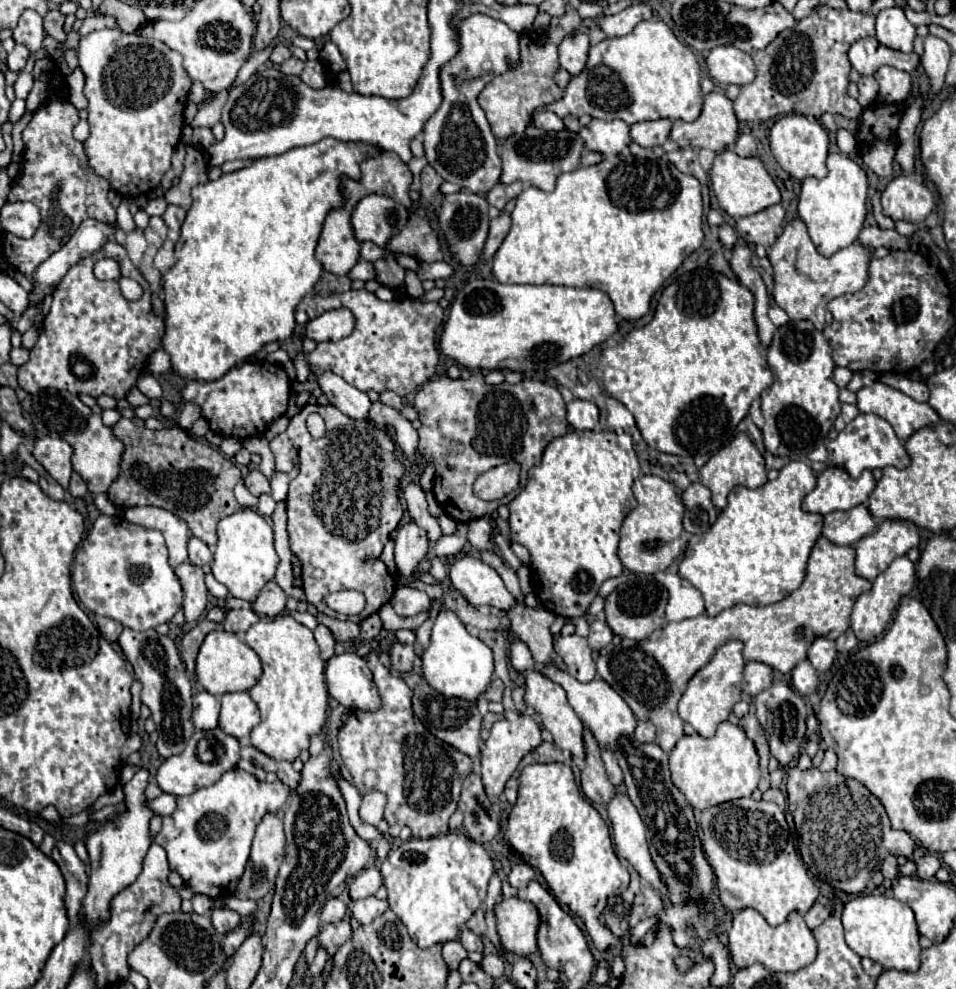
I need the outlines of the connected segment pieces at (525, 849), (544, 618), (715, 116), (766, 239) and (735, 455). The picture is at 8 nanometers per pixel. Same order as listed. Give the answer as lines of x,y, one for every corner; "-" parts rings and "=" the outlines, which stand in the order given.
535,763
521,771
519,797
509,815
505,835
523,861
541,871
557,901
583,919
593,945
599,951
607,951
615,937
599,923
599,915
609,895
619,895
627,889
629,871
615,855
607,823
595,807
581,797
569,765
=
515,601
515,605
507,611
507,617
511,621
511,631
531,649
537,665
557,663
561,669
565,669
553,651
553,635
549,631
549,625
555,621
555,615
551,611
537,611
=
723,89
719,91
711,91
705,95
705,103
703,103
703,111
699,115
697,121
687,123
687,121
675,121
673,129
671,129
671,139
675,139
679,143
679,147
705,147
711,151
723,151
725,147
731,147
737,139
737,131
739,131
739,123
733,111
733,101
725,95
=
771,205
755,215
737,219
735,229
743,241
753,243
753,245
771,247
777,239
777,231
783,223
783,215
785,211
781,205
=
739,433
727,447
723,447
717,455
713,455
701,469
699,469
699,479
705,483
705,487
711,489
713,493
713,505
719,509
727,507
727,495
733,487
745,485
749,489
761,487
767,481
767,469
763,455
757,451
757,447
751,443
747,433

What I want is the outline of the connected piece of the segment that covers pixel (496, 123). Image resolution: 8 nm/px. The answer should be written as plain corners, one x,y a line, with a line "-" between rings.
569,5
569,11
563,17
553,17
549,23
549,29
545,31
547,39
541,43
533,35
521,35
521,51
519,51
519,63
509,67
509,71
497,75
479,95
479,105
487,115
487,121
491,125
491,131
499,139
507,139
515,133
525,131
527,117
535,107
553,103
563,97
563,89
555,83
555,73
559,71
559,59
557,59
557,47
559,43
575,33
581,27
579,13

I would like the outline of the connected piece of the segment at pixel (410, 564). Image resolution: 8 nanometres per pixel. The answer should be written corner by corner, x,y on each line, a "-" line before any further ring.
411,521
395,531
393,541
395,541
395,563
397,563
399,573
411,575
415,571
415,567
429,553
427,531

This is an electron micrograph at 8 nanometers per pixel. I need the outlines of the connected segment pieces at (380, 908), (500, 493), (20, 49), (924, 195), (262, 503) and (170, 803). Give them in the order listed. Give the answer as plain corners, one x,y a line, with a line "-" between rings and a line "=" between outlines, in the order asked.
365,897
365,899
359,899
353,903
351,907
351,915
361,923
361,925
367,925
371,923
375,917
383,915
387,911
387,901
381,901
377,897
=
515,461
493,467
475,481
473,493
485,501
503,499
507,493
511,493
519,485
519,471
521,467
=
17,43
17,45
15,45
15,49
9,53
9,59
7,59
7,67
9,67
11,71
19,73
19,71
25,67
25,63
27,63
29,55
31,55
31,53
29,53
29,49
27,49
25,45
=
899,175
883,189
881,205
883,213
893,221
909,221
919,225
933,211
935,199
923,183
=
261,495
261,497
259,497
257,507
259,507
259,513
261,513
261,515
271,517
271,515
273,515
273,511
275,511
275,501
273,501
273,497
271,497
271,495
=
163,793
161,797
149,801
149,807
157,813
157,815
171,815
175,811
175,797
169,793

